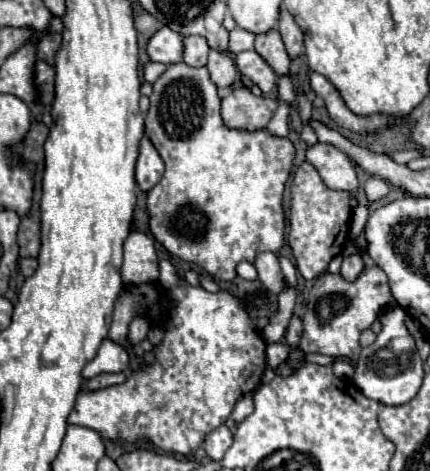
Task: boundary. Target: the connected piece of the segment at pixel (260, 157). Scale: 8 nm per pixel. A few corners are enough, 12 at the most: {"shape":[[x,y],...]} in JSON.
{"shape":[[168,66],[148,228],[232,282],[284,244],[294,146],[226,128],[208,68]]}

